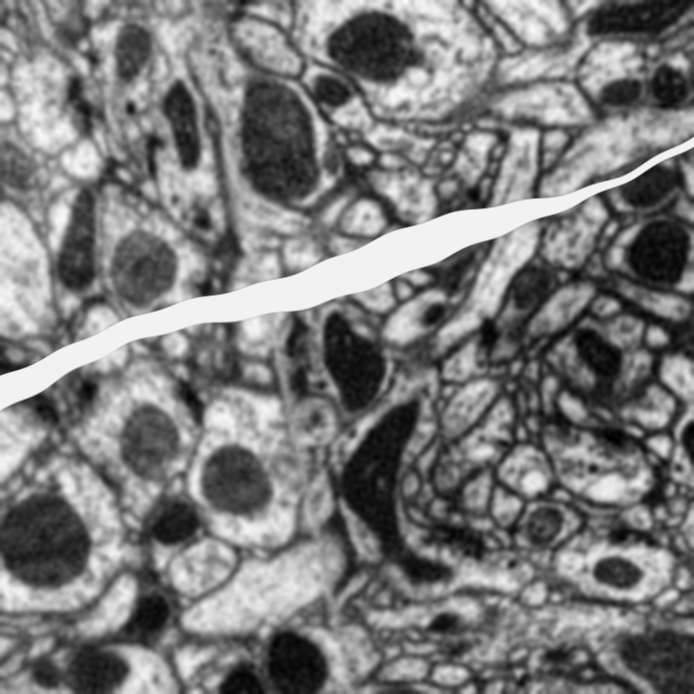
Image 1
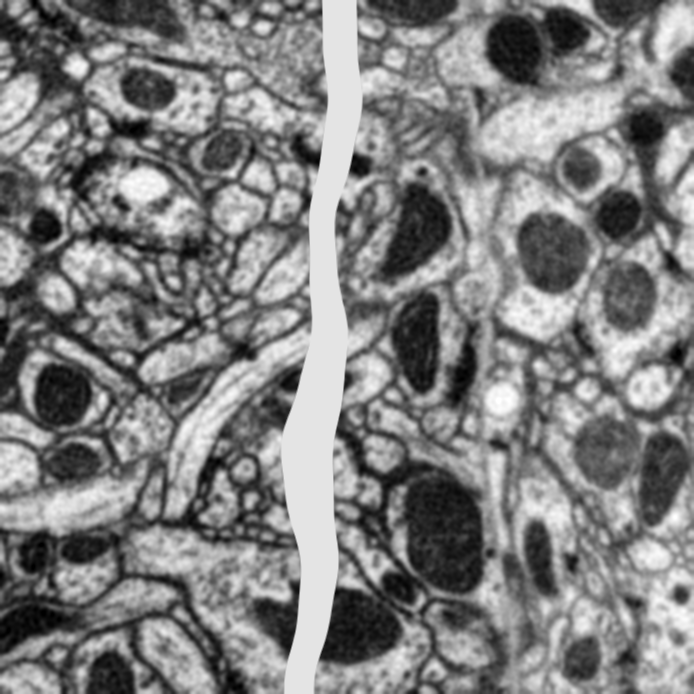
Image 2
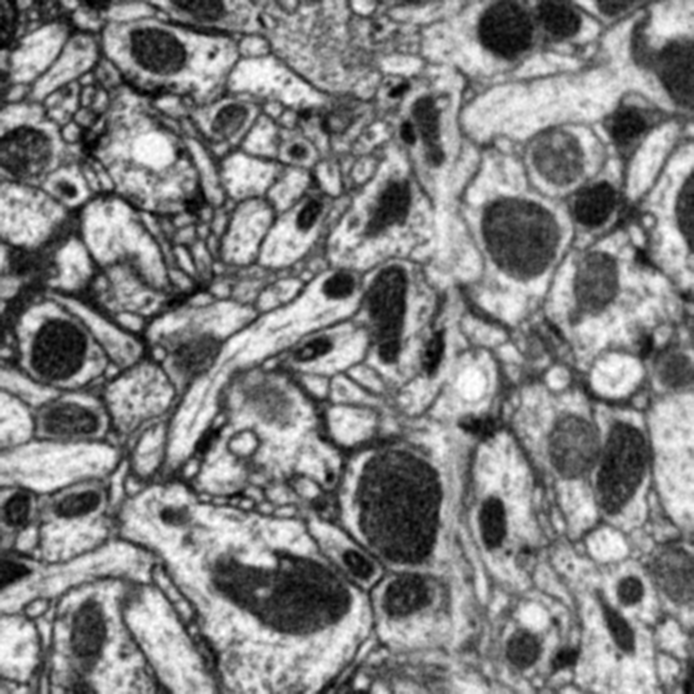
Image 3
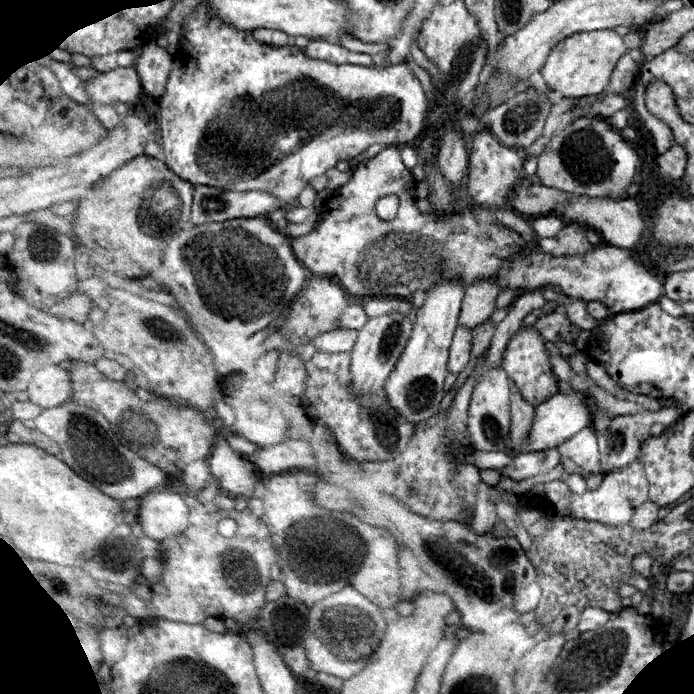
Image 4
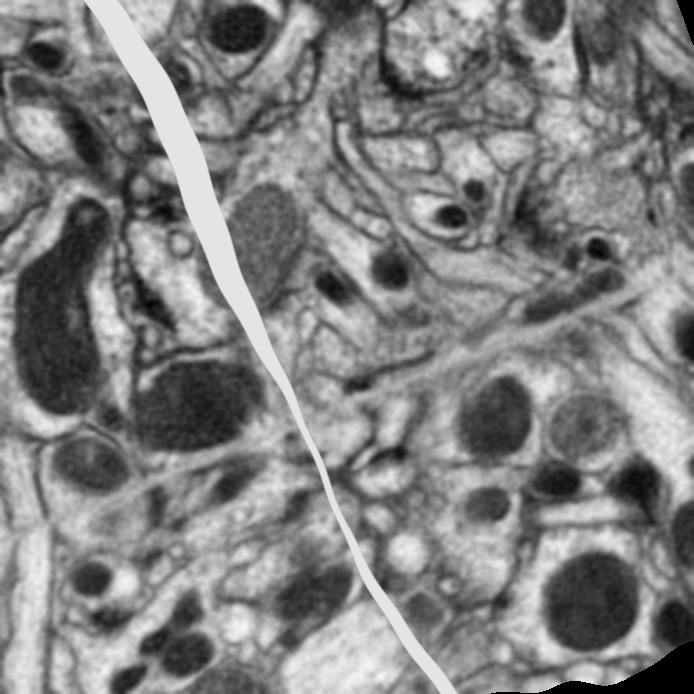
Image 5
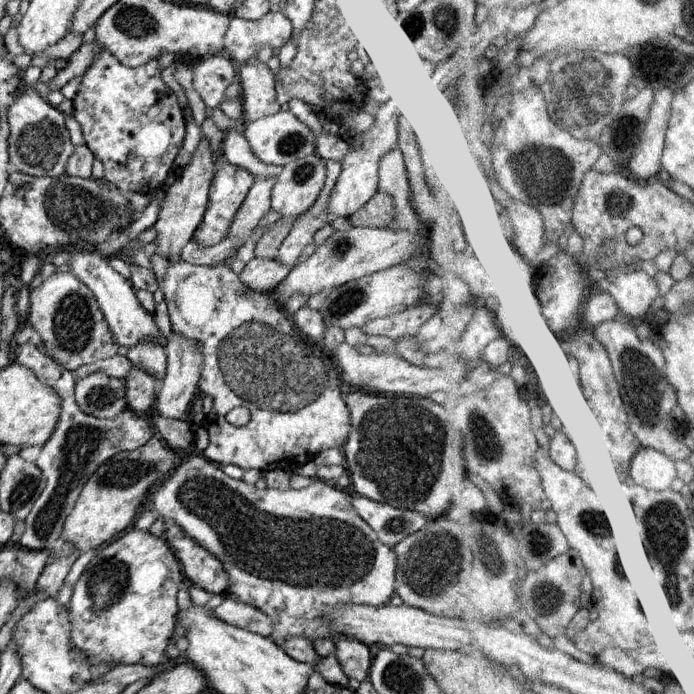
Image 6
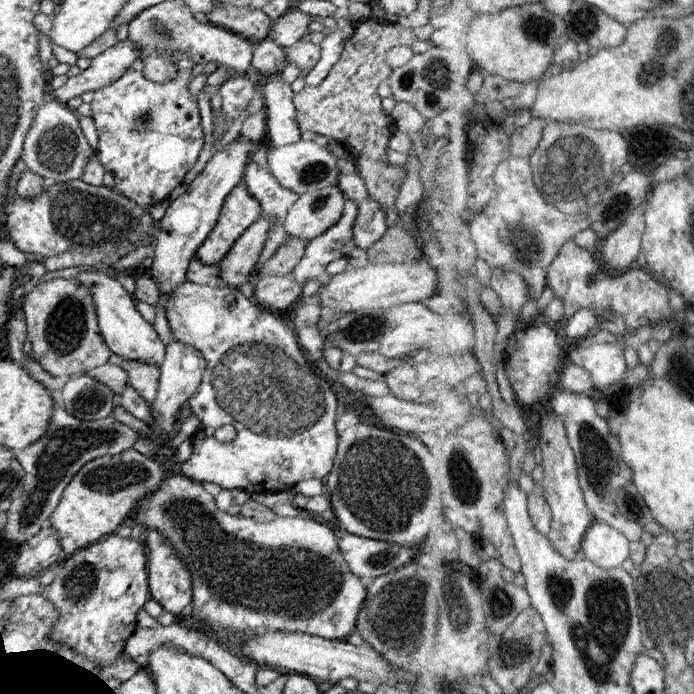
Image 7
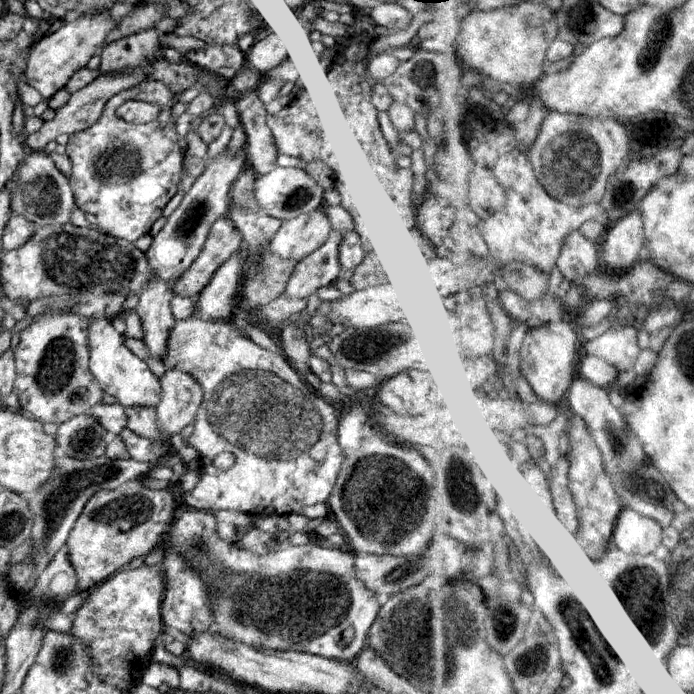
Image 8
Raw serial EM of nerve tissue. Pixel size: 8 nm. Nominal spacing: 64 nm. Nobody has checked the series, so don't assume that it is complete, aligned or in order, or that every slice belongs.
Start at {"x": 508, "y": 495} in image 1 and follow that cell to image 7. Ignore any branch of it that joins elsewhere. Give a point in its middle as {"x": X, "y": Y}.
{"x": 282, "y": 129}

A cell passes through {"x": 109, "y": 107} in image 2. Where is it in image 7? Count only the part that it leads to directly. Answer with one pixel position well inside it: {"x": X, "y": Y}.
{"x": 164, "y": 32}

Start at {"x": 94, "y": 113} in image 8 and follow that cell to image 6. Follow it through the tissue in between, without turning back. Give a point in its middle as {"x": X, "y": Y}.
{"x": 84, "y": 57}

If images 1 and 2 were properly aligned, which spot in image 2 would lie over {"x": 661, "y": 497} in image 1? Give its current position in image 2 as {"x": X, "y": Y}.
{"x": 92, "y": 170}

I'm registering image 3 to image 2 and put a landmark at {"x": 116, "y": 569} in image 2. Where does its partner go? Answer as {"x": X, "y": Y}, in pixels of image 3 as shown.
{"x": 97, "y": 530}

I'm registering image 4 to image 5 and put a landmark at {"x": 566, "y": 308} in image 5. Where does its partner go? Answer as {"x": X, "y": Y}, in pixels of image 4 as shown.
{"x": 451, "y": 574}

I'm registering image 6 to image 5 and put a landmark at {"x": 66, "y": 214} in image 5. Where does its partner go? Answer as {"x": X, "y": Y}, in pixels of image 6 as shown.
{"x": 182, "y": 514}

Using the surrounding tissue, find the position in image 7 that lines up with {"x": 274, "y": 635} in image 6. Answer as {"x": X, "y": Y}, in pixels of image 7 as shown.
{"x": 219, "y": 664}

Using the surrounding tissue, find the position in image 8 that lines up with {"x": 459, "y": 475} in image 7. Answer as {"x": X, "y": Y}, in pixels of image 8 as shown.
{"x": 459, "y": 491}

